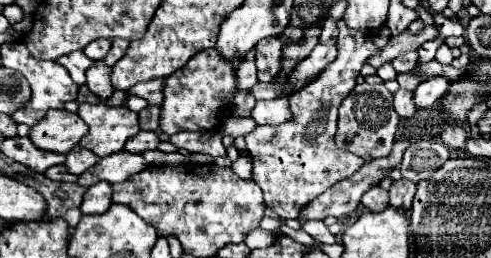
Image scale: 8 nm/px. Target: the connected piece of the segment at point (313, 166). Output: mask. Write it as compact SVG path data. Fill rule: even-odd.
M339 21L337 51L337 59L327 65L317 79L289 97L293 117L287 123L275 127L255 127L255 131L245 137L247 153L255 165L253 179L263 189L267 207L271 207L281 219L297 219L303 207L319 197L319 193L339 183L343 177L351 177L351 173L365 163L361 157L355 157L335 145L337 109L353 91L355 79L359 77L367 57L379 49L365 33L351 31L343 25L343 21Z

